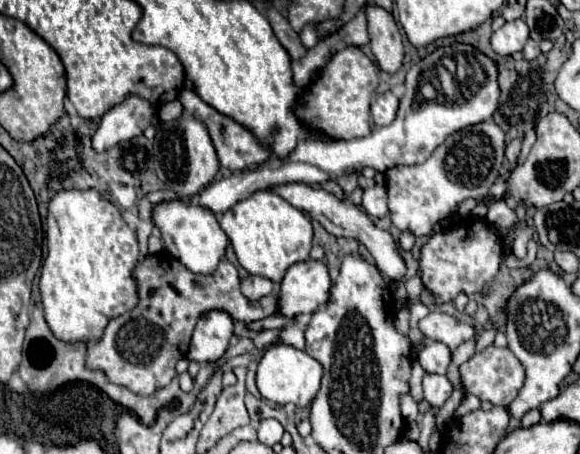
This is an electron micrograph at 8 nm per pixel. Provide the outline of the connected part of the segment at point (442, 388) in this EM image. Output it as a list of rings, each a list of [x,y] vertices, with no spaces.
[[[424,374],[422,386],[424,386],[424,398],[430,402],[432,408],[440,408],[452,394],[452,384],[448,382],[446,376],[440,374]]]

